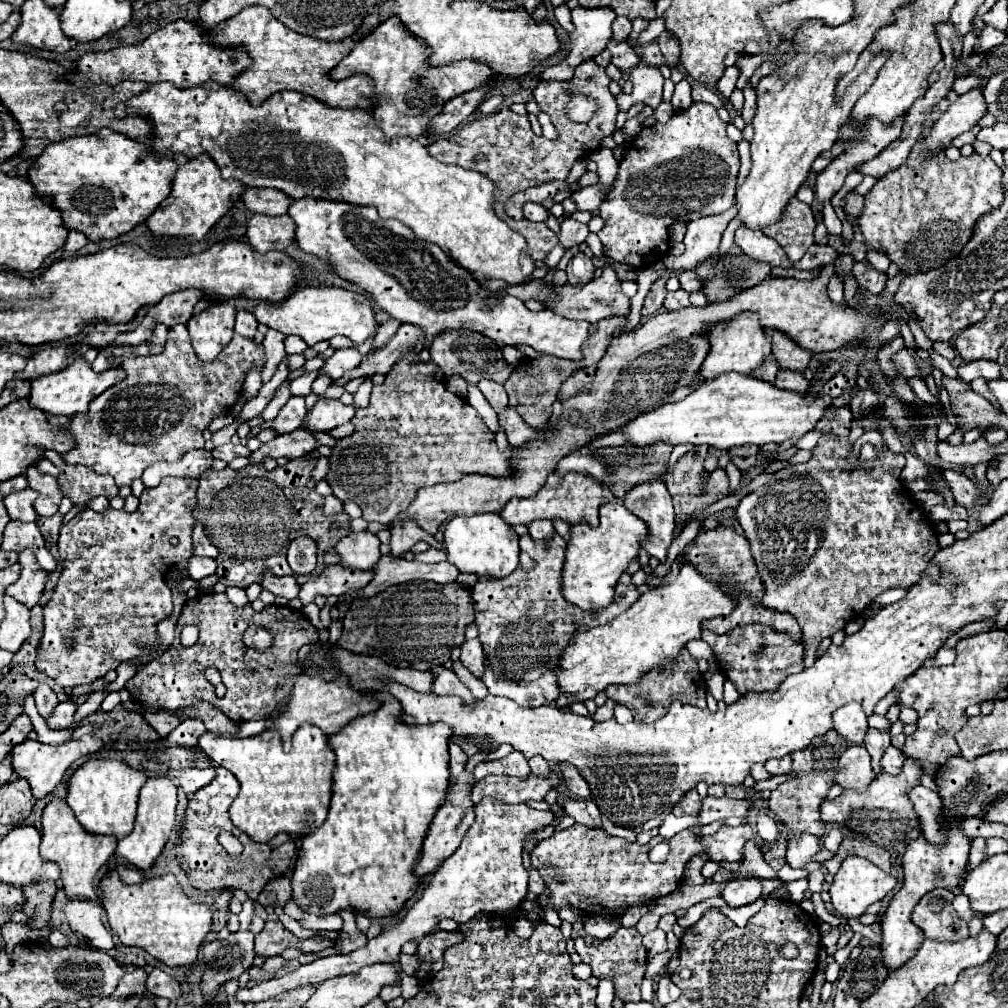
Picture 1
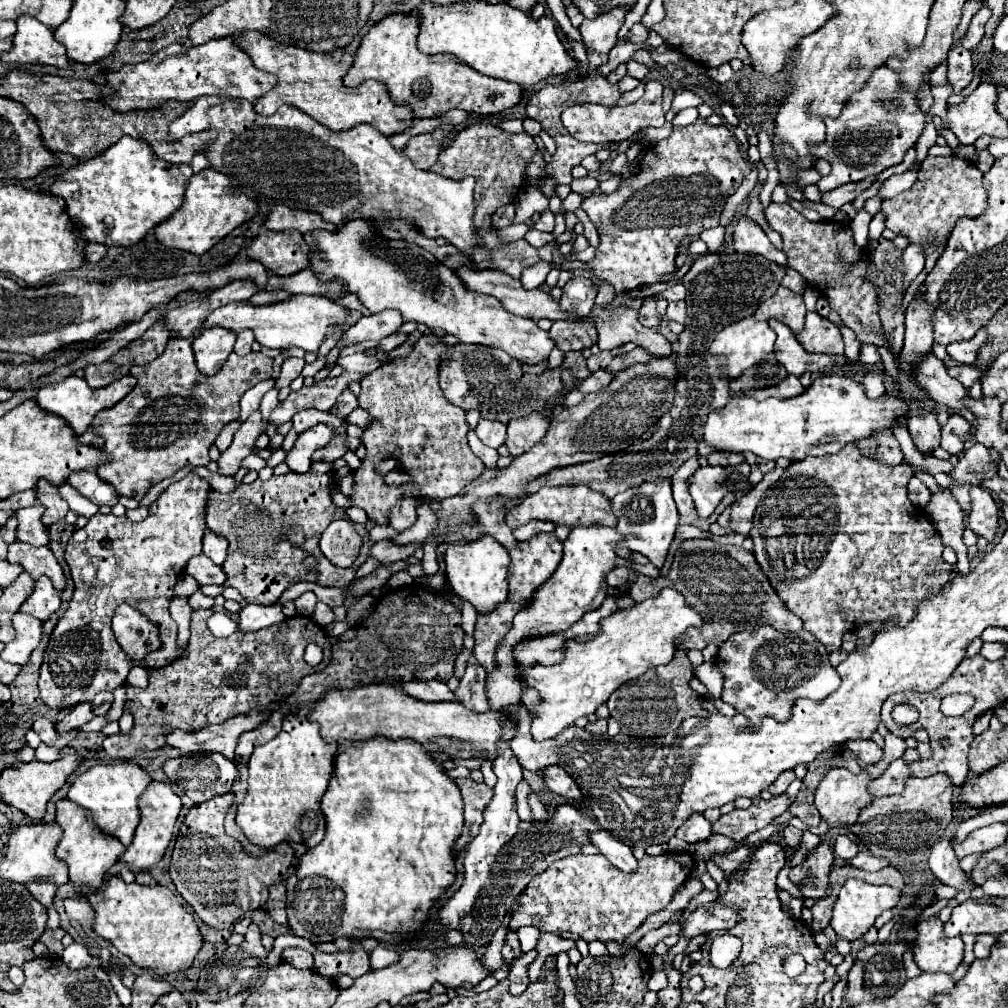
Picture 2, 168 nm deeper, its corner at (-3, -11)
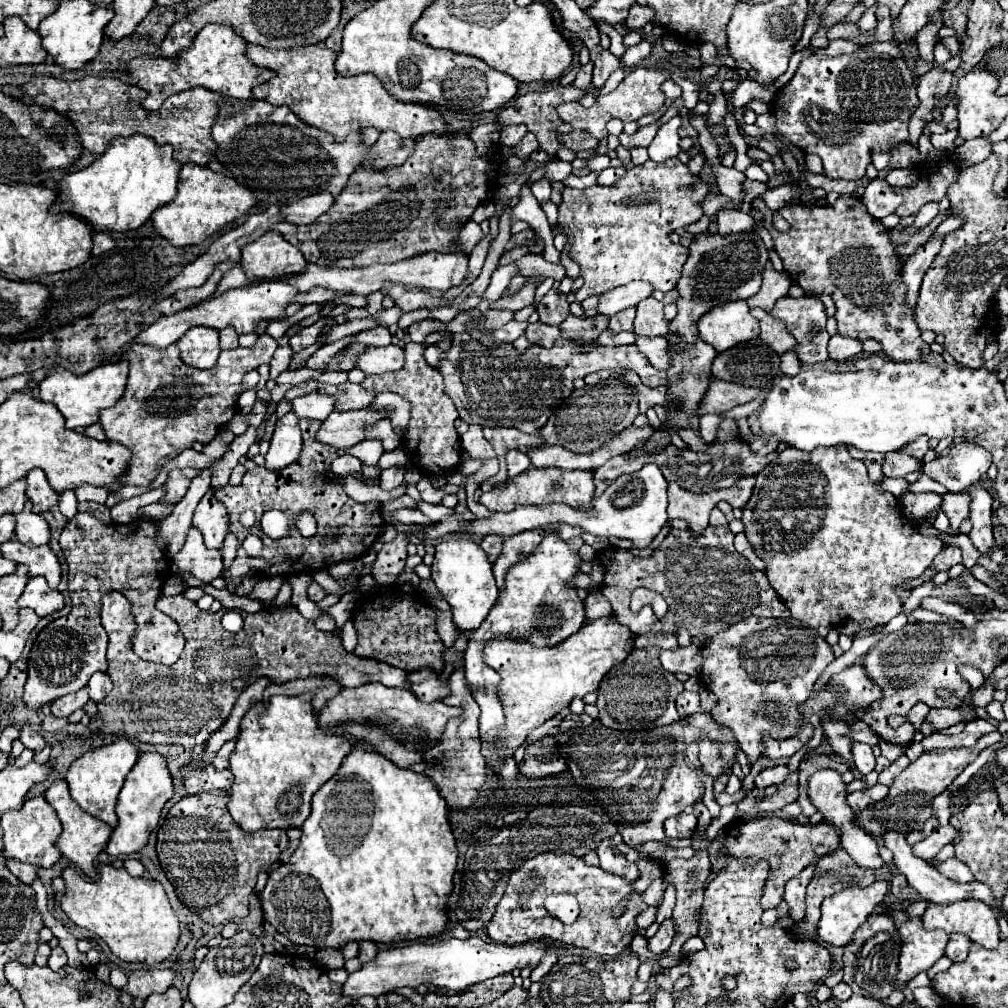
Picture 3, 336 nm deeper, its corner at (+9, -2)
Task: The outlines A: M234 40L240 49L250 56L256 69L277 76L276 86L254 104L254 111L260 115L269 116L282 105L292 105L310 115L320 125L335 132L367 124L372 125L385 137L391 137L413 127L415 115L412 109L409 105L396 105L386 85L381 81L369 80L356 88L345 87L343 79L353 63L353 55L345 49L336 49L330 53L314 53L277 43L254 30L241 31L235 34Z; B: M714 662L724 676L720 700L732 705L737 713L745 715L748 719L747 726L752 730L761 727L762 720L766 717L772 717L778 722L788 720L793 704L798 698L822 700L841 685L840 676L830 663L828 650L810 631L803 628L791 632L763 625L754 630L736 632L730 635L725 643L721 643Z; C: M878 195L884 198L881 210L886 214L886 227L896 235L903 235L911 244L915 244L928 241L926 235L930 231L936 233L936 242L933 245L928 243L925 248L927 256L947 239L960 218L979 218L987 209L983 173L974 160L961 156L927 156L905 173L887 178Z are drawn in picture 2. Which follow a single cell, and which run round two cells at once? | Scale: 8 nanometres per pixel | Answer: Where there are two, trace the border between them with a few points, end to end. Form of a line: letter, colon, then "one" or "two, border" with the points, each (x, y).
A: one
B: one
C: two, border (920, 163), (915, 180), (909, 188), (894, 196), (884, 198)

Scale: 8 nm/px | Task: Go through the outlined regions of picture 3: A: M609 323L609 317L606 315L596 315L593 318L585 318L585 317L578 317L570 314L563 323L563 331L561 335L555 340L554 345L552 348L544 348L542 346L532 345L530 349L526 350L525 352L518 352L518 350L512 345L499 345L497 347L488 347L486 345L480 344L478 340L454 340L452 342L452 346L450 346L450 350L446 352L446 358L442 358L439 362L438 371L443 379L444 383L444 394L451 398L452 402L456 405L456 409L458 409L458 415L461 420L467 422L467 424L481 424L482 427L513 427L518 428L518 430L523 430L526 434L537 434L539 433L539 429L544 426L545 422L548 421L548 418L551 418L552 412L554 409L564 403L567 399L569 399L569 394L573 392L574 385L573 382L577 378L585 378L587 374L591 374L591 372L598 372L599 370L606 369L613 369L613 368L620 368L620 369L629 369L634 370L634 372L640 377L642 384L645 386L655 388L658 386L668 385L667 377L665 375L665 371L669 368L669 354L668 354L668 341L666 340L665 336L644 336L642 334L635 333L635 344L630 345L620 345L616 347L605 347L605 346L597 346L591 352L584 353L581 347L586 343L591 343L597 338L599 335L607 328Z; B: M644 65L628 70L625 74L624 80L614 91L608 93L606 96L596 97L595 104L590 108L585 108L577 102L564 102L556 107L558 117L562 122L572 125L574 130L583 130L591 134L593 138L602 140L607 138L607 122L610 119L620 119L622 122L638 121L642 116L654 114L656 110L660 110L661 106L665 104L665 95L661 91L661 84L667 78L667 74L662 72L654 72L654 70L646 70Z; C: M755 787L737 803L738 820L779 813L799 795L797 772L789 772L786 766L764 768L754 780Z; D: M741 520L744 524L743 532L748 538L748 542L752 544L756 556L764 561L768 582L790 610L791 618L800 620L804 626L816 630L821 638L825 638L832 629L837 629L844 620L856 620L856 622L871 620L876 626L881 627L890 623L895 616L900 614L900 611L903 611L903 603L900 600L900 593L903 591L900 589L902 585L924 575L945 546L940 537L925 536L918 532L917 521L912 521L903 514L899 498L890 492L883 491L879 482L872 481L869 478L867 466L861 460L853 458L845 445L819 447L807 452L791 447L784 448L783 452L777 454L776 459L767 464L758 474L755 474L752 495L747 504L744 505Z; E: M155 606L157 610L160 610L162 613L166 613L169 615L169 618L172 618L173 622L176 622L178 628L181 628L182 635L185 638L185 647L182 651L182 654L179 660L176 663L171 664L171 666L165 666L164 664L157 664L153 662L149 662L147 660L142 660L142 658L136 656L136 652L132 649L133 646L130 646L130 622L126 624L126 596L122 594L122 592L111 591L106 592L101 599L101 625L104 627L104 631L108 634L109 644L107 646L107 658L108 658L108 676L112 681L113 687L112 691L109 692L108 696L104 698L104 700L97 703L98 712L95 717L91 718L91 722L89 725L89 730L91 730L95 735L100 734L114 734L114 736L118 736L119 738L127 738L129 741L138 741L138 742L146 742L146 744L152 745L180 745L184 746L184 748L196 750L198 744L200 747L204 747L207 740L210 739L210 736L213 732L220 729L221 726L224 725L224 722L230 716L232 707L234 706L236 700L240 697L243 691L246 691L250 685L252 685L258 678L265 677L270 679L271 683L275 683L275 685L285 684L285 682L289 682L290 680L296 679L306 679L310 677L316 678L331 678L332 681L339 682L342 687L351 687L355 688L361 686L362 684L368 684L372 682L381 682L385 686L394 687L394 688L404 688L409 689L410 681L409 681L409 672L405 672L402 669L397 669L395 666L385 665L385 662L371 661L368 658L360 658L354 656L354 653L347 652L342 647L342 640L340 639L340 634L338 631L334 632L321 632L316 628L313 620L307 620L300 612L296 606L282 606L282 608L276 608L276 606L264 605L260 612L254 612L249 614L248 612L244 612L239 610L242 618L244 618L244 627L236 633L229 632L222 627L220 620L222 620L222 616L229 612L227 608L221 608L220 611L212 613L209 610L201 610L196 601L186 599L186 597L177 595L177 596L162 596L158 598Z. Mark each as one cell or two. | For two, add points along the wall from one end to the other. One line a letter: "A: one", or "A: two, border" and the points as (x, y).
A: two, border (635, 344), (636, 348), (654, 366), (664, 371)
B: one
C: two, border (789, 772), (780, 783), (772, 783), (764, 787), (754, 787)
D: one
E: one

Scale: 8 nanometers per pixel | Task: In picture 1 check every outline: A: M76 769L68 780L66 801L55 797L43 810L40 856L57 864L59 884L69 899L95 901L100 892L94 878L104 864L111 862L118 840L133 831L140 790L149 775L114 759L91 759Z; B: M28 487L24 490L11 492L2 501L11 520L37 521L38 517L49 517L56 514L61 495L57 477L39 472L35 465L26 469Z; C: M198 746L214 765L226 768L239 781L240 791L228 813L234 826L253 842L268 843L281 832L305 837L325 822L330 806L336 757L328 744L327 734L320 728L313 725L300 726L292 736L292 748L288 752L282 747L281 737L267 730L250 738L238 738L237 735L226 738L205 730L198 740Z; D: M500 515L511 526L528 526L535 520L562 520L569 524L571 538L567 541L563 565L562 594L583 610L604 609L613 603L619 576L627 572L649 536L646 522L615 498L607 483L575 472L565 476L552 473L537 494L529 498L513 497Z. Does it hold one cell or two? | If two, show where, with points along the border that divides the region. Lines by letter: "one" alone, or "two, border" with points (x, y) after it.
A: two, border (66, 801), (75, 819), (87, 831), (94, 835), (111, 835), (117, 840)
B: two, border (27, 487), (31, 487), (37, 493), (32, 507), (38, 516)
C: one
D: two, border (616, 499), (605, 502), (599, 508), (599, 523), (595, 527), (583, 522), (570, 526)

